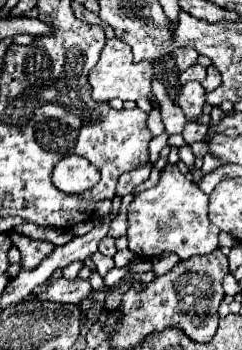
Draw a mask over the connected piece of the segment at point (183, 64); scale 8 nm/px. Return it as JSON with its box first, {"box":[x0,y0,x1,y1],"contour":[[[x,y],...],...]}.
{"box":[172,46,198,70],"contour":[[[188,46],[182,48],[182,50],[174,50],[172,54],[174,54],[174,58],[176,58],[178,70],[186,70],[188,66],[194,66],[194,64],[198,62],[198,52],[196,52],[196,50],[190,50]]]}

